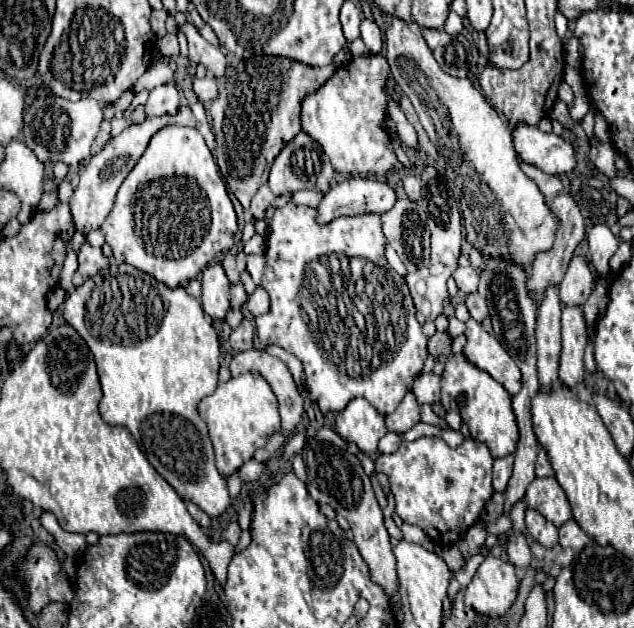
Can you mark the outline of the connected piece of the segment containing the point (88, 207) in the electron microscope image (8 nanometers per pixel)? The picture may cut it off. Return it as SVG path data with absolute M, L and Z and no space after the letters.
M181 105L177 109L175 115L161 115L161 117L147 117L143 123L139 125L127 125L121 135L117 135L115 139L111 139L99 153L95 153L91 157L91 161L87 163L85 171L81 173L81 181L79 187L75 189L69 205L71 205L71 215L75 221L75 227L79 233L87 235L91 229L99 229L101 223L105 221L105 217L109 215L117 189L121 187L121 183L125 181L125 177L131 173L131 169L137 165L137 161L141 159L141 155L145 153L151 137L167 127L167 125L189 125L189 127L197 127L197 119L191 113L191 109L187 105Z

